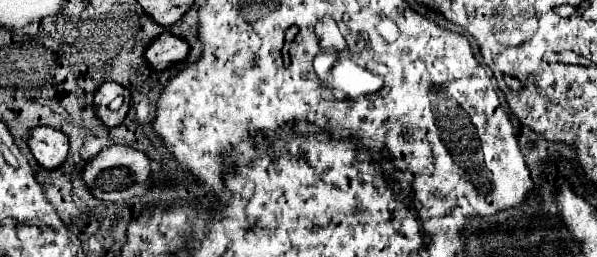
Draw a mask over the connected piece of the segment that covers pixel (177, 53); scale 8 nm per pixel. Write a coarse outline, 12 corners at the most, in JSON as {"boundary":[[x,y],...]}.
{"boundary":[[161,33],[145,53],[155,71],[189,55],[183,37]]}

